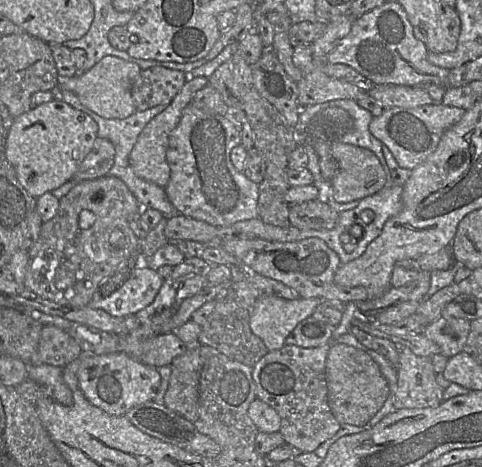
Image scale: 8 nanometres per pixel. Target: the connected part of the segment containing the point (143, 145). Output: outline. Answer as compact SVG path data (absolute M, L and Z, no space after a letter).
M206 77L187 78L184 86L172 102L160 114L152 118L144 127L129 155L129 165L134 173L149 182L165 188L169 182L171 170L167 161L169 135L179 124L184 109L192 102L194 94L208 85Z

